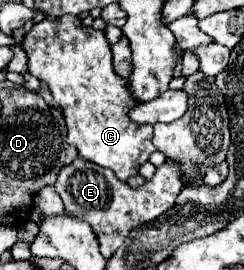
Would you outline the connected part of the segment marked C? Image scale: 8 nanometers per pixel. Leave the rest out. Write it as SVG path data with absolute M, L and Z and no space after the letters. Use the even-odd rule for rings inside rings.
M76 16L44 18L42 22L34 24L30 32L24 34L24 50L28 54L28 72L50 88L56 104L62 108L68 128L68 144L72 144L84 160L110 168L122 182L136 176L138 168L148 162L150 154L156 150L152 144L152 128L140 128L126 116L128 110L136 106L136 102L126 90L126 80L116 76L112 68L110 42L104 30L82 28Z

